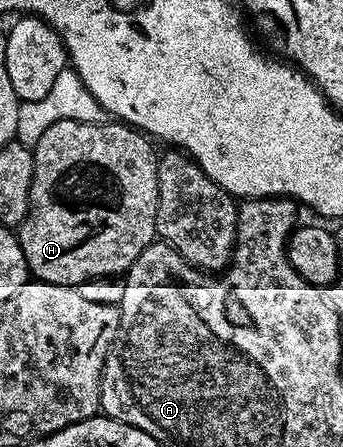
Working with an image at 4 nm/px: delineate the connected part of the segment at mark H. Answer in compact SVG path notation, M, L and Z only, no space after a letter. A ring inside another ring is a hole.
M57 121L57 125L49 125L45 133L41 133L41 141L33 148L33 181L29 189L29 205L26 217L17 228L17 236L25 261L28 262L30 274L40 283L78 287L80 283L90 279L100 279L103 275L122 276L131 268L133 261L141 257L141 253L156 238L155 218L158 205L157 169L160 156L155 153L152 140L142 131L136 131L125 123L104 121L102 123L82 123L81 121Z

